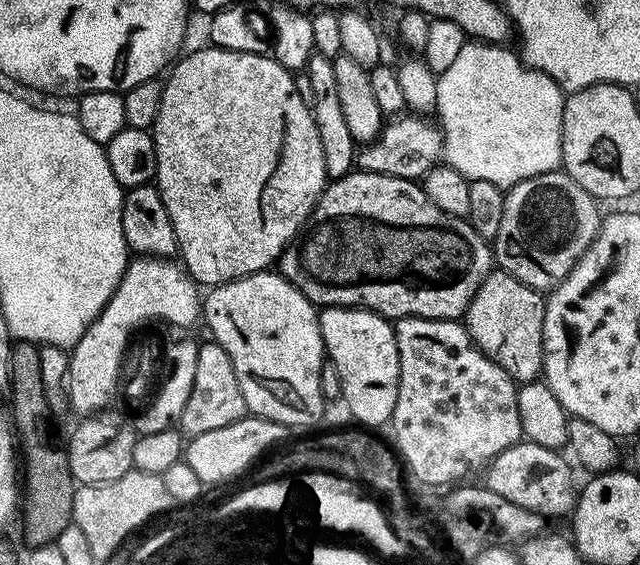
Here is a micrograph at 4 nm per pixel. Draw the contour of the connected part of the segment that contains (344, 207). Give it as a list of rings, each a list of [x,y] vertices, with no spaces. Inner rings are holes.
[[[352,170],[339,180],[331,180],[327,187],[323,189],[323,193],[319,195],[319,201],[316,202],[315,209],[312,210],[309,218],[317,218],[317,216],[325,218],[327,214],[361,214],[361,212],[371,214],[371,216],[381,218],[381,220],[387,220],[387,222],[397,222],[397,224],[441,224],[441,226],[451,226],[451,228],[457,228],[457,232],[461,232],[463,236],[465,236],[465,228],[468,228],[471,224],[467,219],[462,220],[461,218],[453,218],[453,222],[451,222],[451,216],[437,210],[437,206],[433,206],[433,202],[429,202],[425,190],[416,181],[362,170]]]

